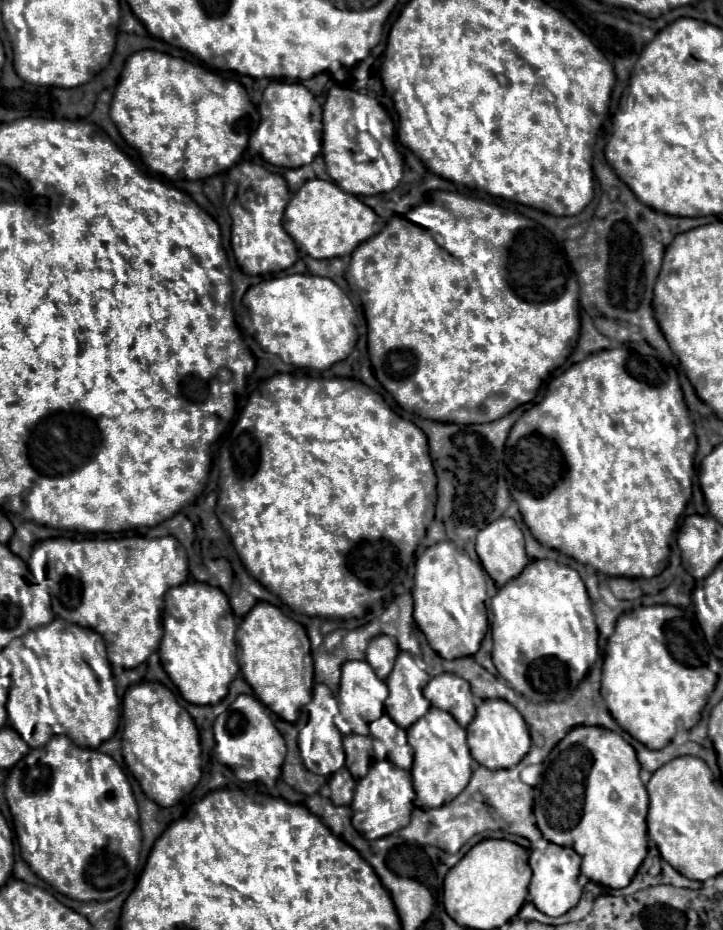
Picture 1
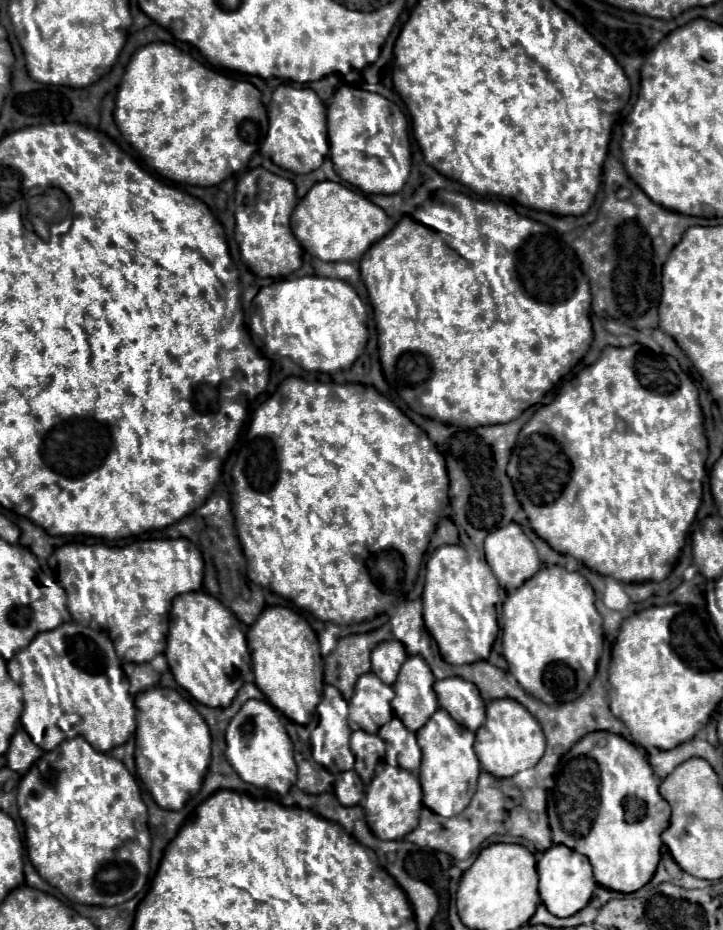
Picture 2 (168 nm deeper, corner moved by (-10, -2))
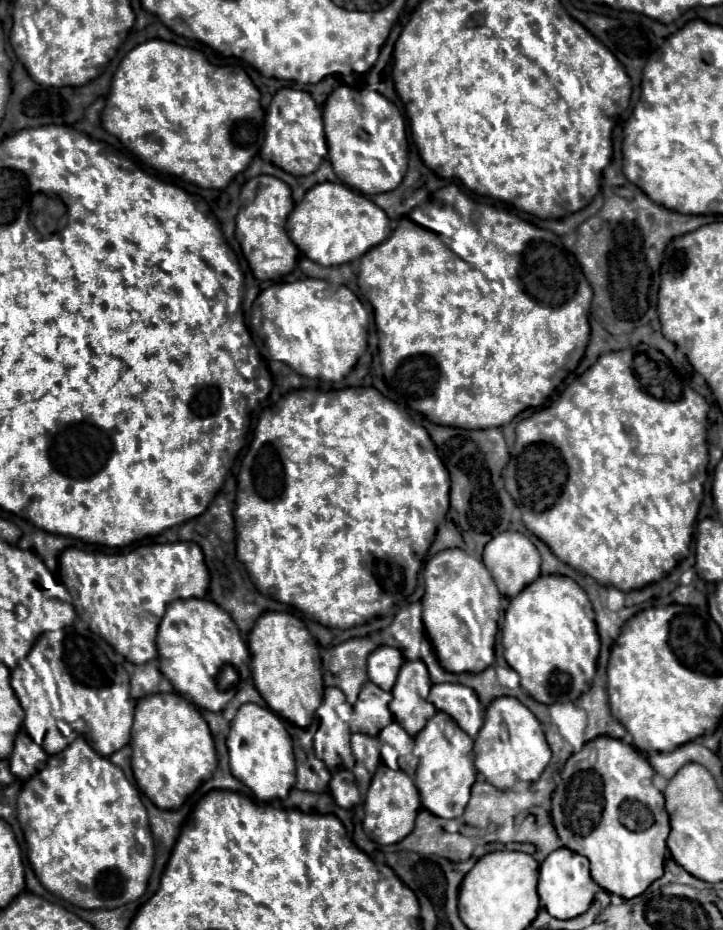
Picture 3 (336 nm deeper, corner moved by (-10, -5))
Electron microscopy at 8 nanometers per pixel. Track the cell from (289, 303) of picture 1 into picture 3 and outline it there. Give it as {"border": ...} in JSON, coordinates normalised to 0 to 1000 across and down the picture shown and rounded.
{"border":[[[415,300],[407,304],[382,304],[358,315],[349,329],[347,352],[365,366],[376,387],[401,392],[409,401],[445,408],[476,408],[508,374],[508,355],[513,340],[481,309],[459,309],[445,300]]]}

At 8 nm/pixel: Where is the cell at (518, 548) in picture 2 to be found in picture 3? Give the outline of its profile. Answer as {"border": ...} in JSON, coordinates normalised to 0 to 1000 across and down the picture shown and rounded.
{"border":[[[697,571],[675,582],[669,590],[669,608],[678,614],[692,638],[697,642],[711,642],[719,638],[719,633],[725,633],[725,629],[733,629],[747,618],[747,595],[728,575],[716,571]]]}

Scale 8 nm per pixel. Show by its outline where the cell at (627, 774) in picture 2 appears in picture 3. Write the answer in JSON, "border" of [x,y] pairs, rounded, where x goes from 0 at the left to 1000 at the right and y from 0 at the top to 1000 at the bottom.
{"border":[[[824,792],[783,818],[763,855],[763,883],[777,909],[794,917],[813,922],[819,945],[833,956],[858,962],[860,967],[882,965],[918,939],[921,900],[927,887],[924,874],[918,870],[918,855],[905,846],[902,835],[905,827],[896,823],[893,814],[885,808],[849,792]]]}

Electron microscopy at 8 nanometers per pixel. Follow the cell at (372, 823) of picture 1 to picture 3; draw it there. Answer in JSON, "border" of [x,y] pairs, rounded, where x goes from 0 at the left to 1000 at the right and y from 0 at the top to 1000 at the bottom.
{"border":[[[531,823],[517,831],[503,870],[503,896],[523,909],[545,909],[570,896],[575,876],[581,872],[581,855],[573,840],[559,829],[542,829]]]}

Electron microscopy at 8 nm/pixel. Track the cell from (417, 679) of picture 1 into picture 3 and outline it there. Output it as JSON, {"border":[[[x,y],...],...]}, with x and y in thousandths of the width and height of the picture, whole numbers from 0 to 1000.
{"border":[[[562,711],[542,740],[545,752],[539,756],[539,765],[548,777],[570,792],[586,784],[589,775],[603,767],[603,760],[589,752],[595,737],[589,715],[584,711]]]}

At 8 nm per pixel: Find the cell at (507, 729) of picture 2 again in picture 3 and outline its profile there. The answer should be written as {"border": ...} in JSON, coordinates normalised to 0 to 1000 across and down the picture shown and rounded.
{"border":[[[689,749],[672,762],[672,773],[656,797],[656,820],[661,831],[686,848],[705,848],[714,838],[741,840],[761,818],[761,803],[755,799],[750,780],[714,749]]]}

